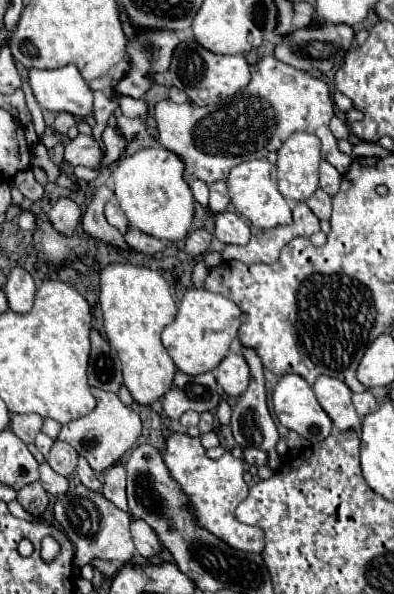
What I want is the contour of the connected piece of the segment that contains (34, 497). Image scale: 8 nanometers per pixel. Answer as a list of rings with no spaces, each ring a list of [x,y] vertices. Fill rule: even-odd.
[[[35,481],[33,485],[25,485],[23,489],[19,489],[17,491],[17,501],[33,517],[43,517],[43,511],[45,511],[45,507],[49,503],[47,493],[45,493],[45,489],[41,487],[39,481]]]

